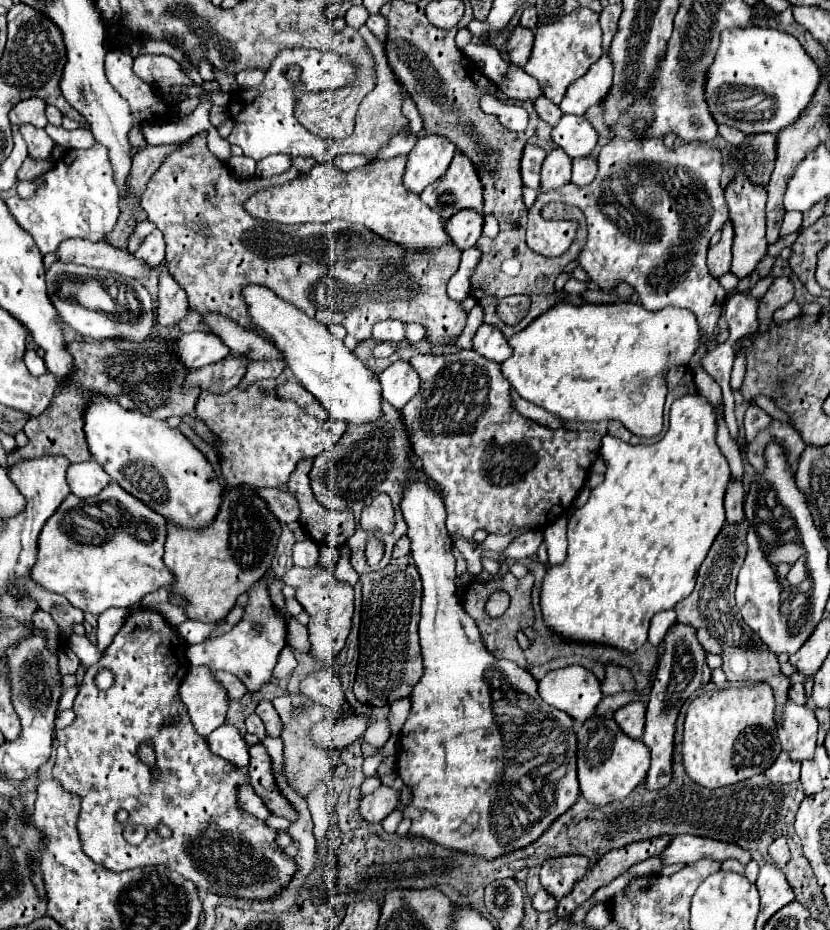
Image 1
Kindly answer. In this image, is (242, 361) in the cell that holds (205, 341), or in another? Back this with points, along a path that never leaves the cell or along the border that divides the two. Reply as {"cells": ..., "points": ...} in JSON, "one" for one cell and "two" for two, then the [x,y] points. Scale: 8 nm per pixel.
{"cells":"two","points":[[190,371],[220,362],[230,353]]}

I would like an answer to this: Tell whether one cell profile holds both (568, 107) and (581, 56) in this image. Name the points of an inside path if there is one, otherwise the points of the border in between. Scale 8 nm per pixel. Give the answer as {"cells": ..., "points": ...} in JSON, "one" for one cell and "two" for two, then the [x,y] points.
{"cells":"two","points":[[559,105],[567,93],[567,88],[589,71],[590,65],[599,60],[605,49]]}

